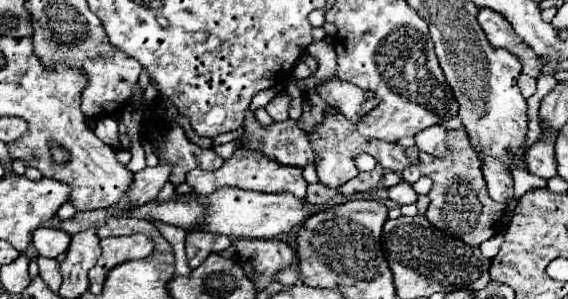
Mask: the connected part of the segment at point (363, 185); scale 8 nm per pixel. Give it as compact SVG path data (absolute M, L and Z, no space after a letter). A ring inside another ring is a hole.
M376 165L370 173L358 173L354 179L350 179L348 183L340 185L336 191L340 195L354 195L354 193L364 193L372 187L376 187L380 183L380 179L384 177L384 169L380 165Z

